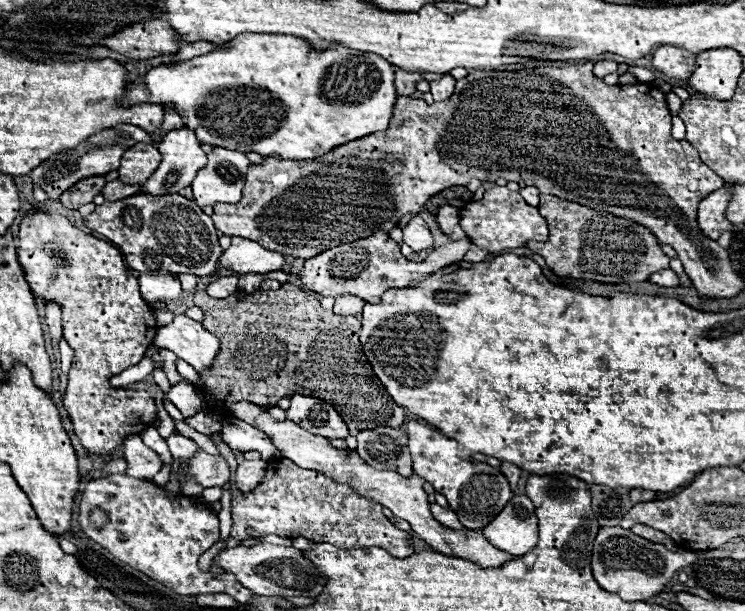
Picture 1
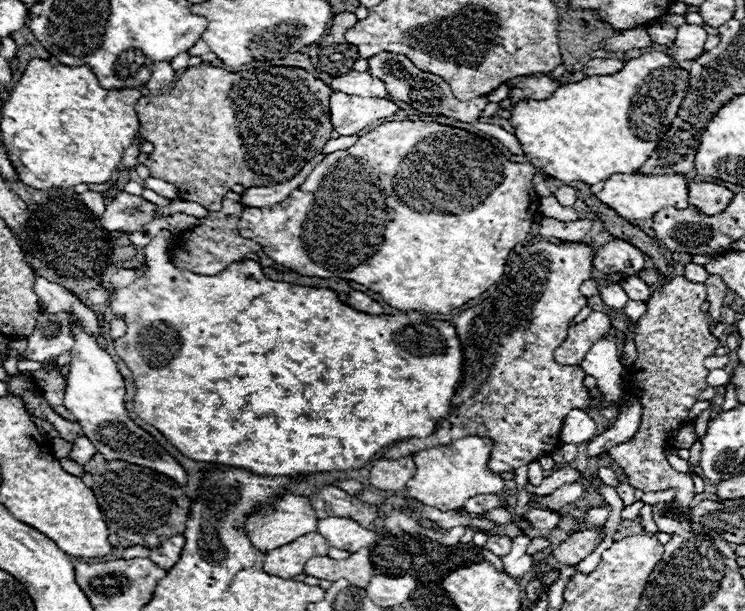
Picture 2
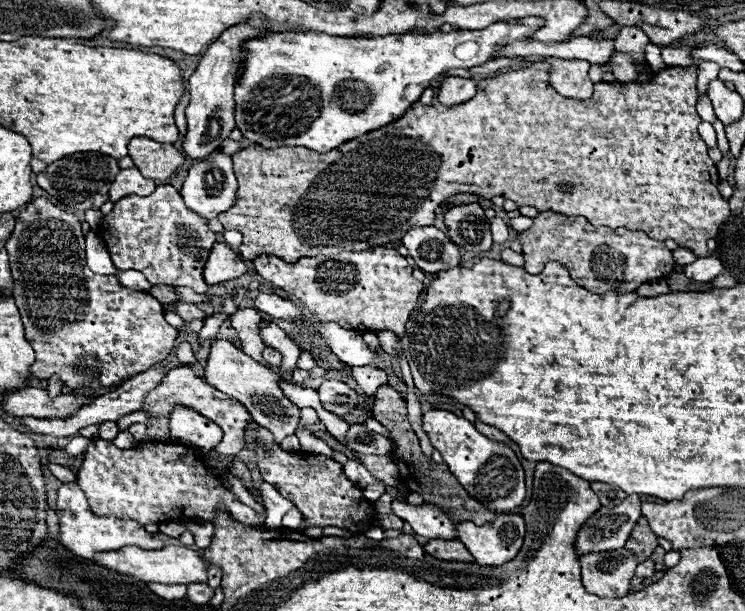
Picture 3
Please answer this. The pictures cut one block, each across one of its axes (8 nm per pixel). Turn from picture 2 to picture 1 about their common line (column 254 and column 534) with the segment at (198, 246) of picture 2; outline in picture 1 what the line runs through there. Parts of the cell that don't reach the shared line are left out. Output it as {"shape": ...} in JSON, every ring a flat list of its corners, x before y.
{"shape":[[540,194,540,214,548,220,548,242,530,242,528,248,546,260,546,266,558,276,572,276,604,284,644,282,654,270,668,268,670,258,660,250,658,240,646,226,616,218,610,212,586,208,576,202,566,202,548,194]]}

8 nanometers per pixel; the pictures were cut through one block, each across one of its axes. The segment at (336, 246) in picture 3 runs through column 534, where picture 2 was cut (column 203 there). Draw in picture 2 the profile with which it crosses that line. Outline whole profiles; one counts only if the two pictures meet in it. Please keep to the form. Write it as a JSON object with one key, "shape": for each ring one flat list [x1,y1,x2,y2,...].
{"shape":[[202,62,182,72,168,94,142,96,136,102,136,112,140,114,138,136,154,146,144,166,152,178,172,182,182,200,196,202,208,212,218,212,222,208,222,196,234,186,248,190,286,182,324,148,334,132,328,108,330,94,332,90,304,68,250,66,242,72,228,72]]}

